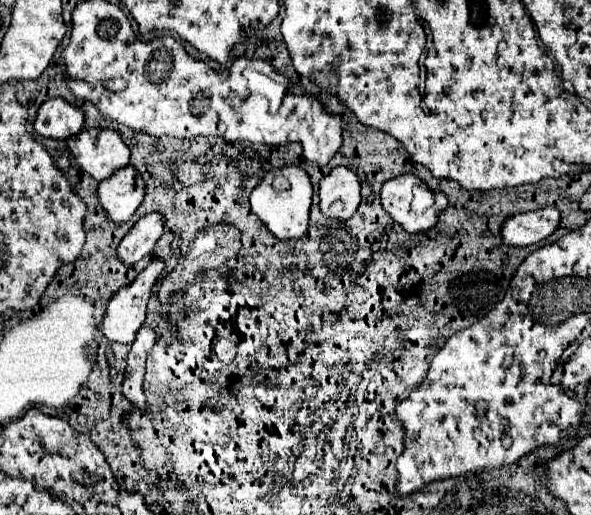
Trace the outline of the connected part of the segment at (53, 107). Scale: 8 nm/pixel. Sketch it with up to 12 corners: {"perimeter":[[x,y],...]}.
{"perimeter":[[62,98],[40,106],[34,130],[68,140],[82,130],[82,110]]}

